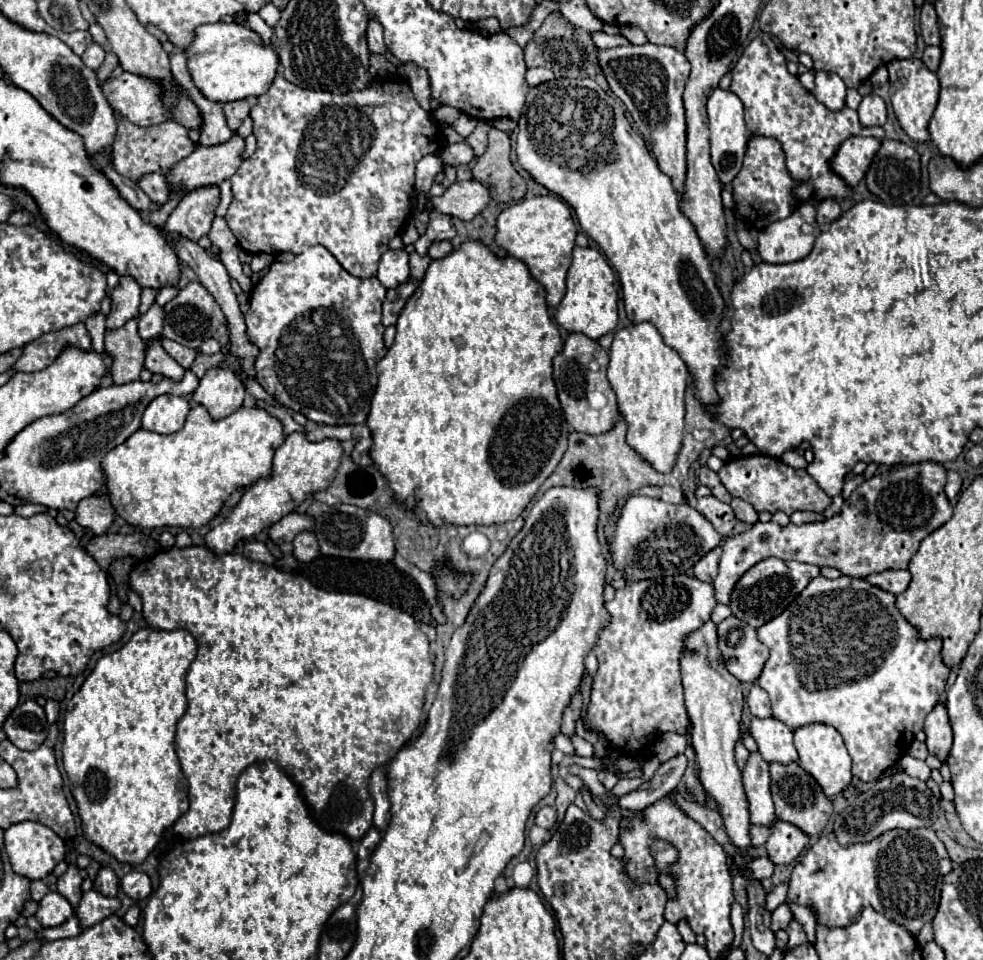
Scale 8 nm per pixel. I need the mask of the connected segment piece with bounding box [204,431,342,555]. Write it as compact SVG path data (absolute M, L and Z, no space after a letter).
M300 431L286 435L284 443L274 453L272 477L260 479L244 491L240 503L228 513L228 519L218 527L214 527L204 537L206 547L218 555L230 553L238 541L252 539L262 529L268 529L272 523L280 521L284 515L294 511L308 495L328 489L336 475L340 459L342 459L342 445L338 439L322 439L314 443L308 441L306 433Z

